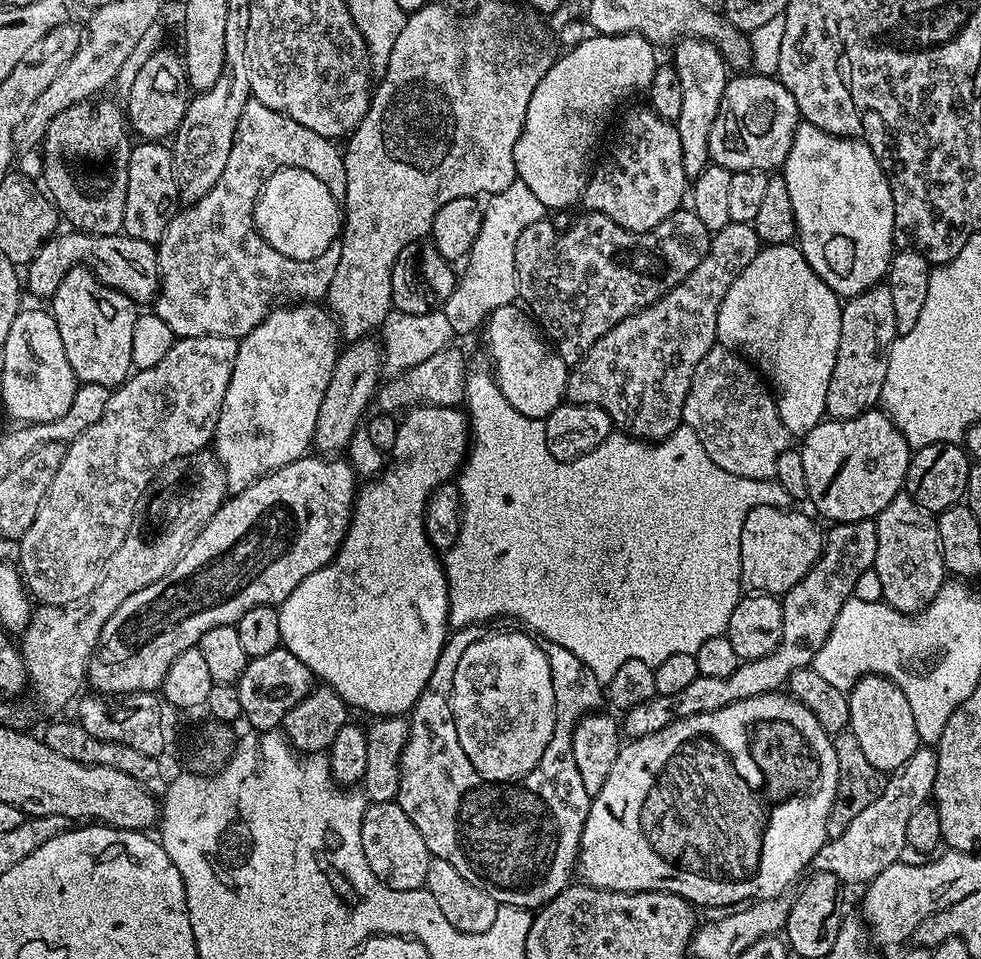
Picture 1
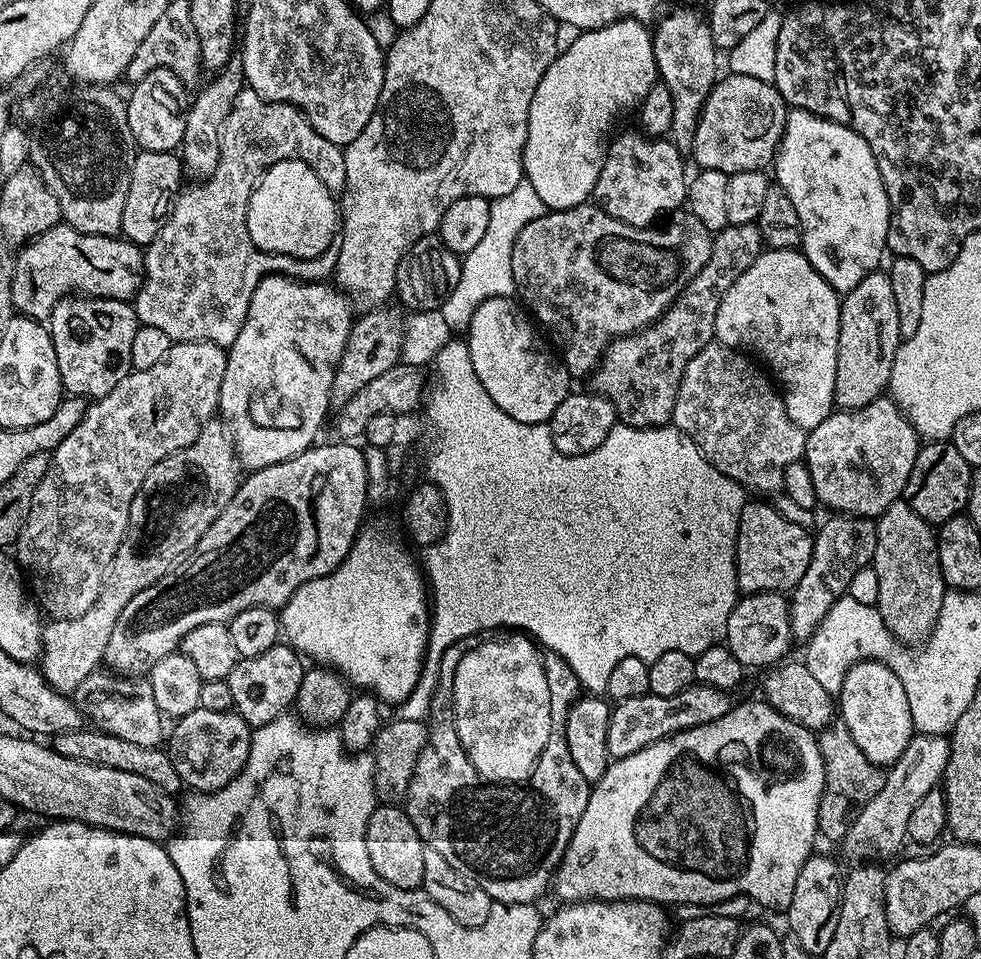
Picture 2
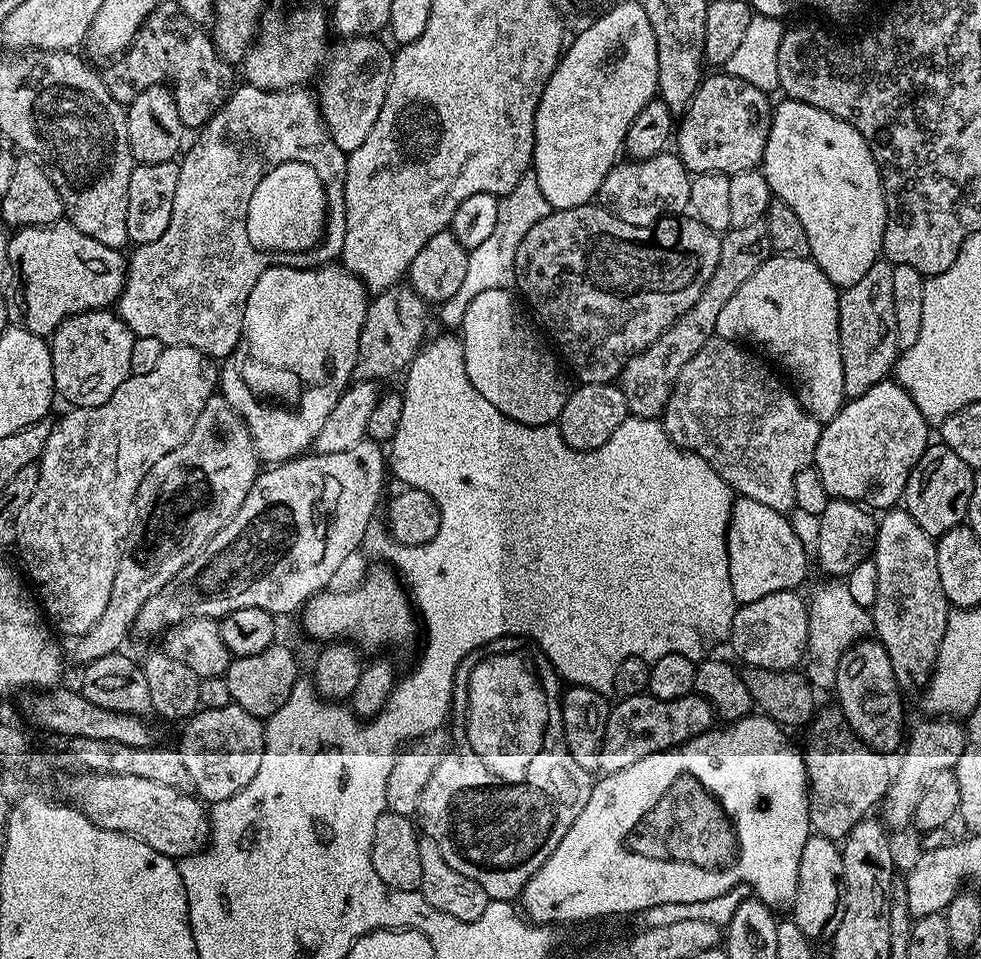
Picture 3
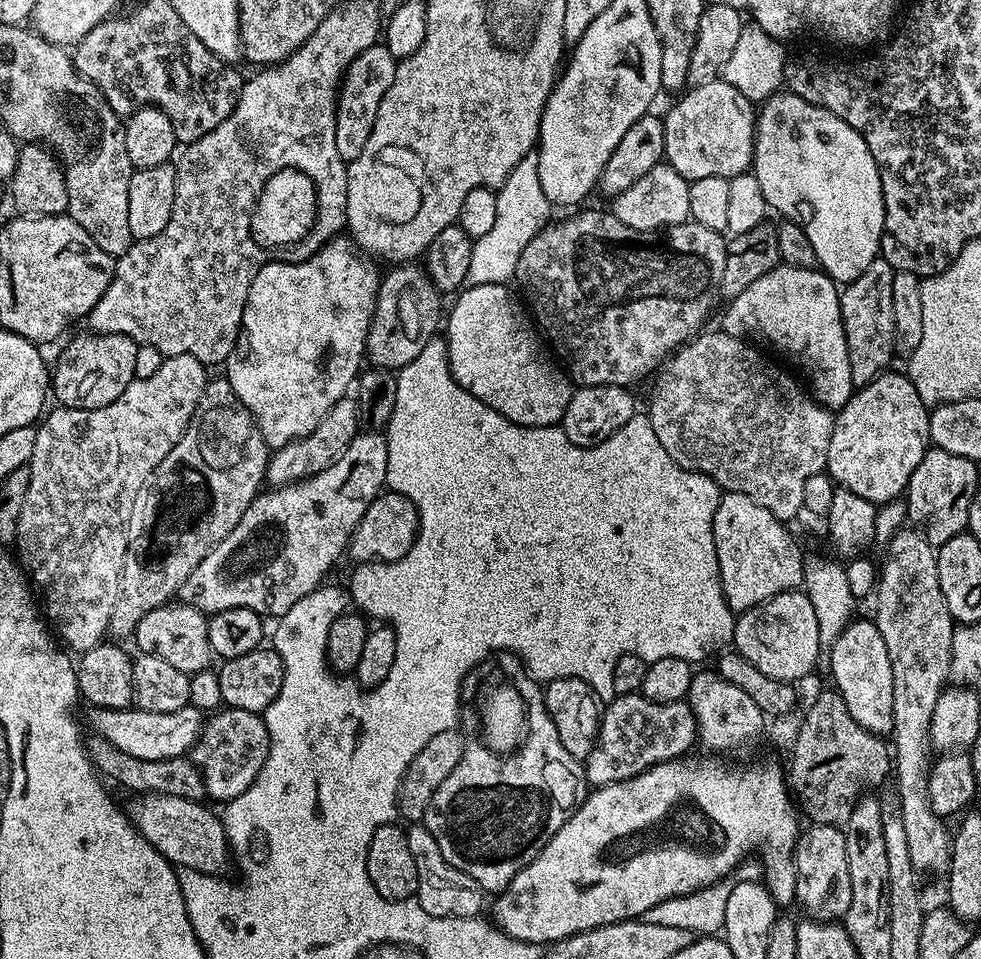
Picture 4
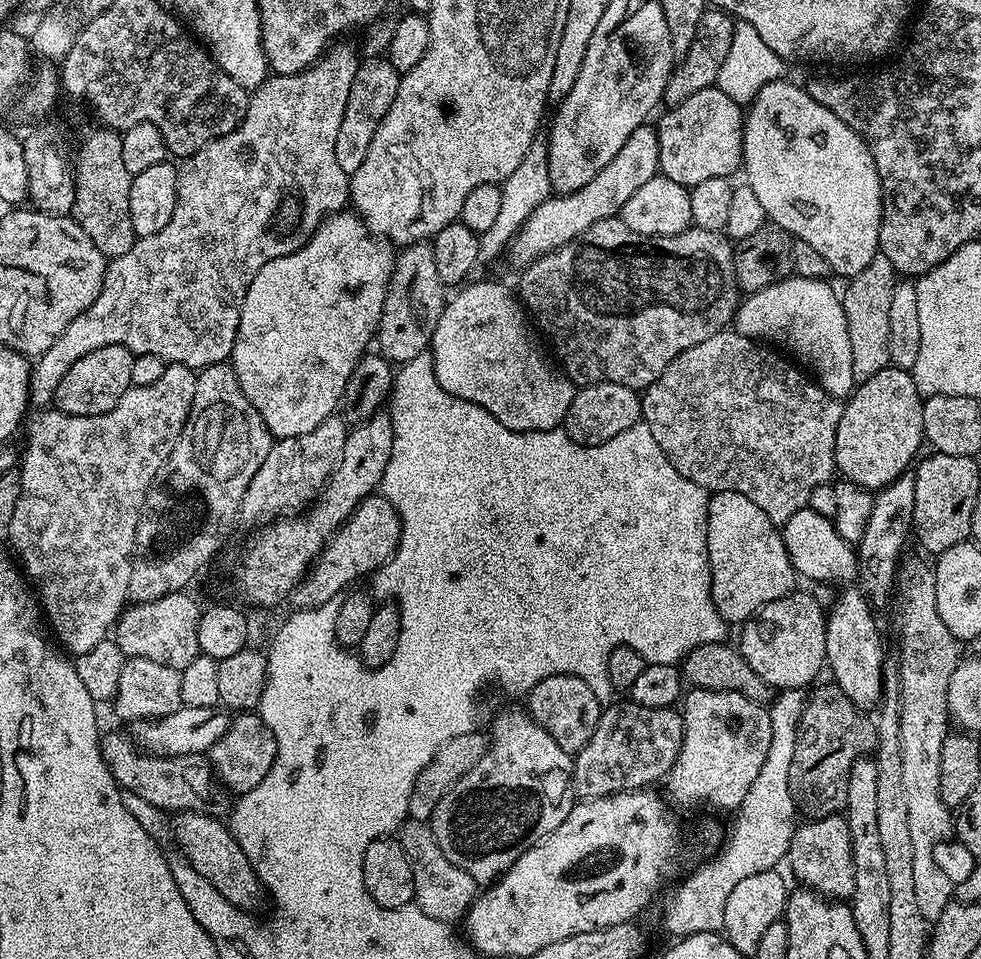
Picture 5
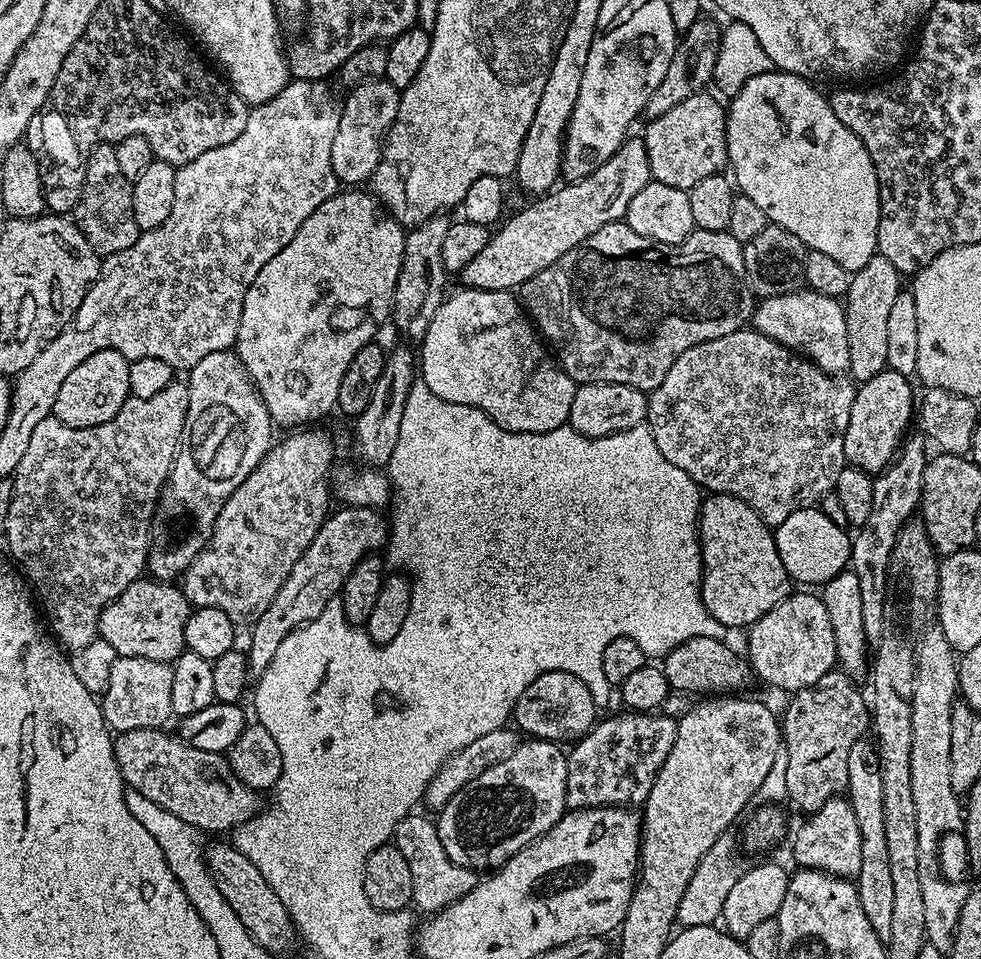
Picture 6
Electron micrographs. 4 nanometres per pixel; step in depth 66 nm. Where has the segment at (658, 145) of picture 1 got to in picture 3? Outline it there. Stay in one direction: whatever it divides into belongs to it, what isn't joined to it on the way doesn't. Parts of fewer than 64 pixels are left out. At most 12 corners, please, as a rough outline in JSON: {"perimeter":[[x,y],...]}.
{"perimeter":[[675,151],[613,164],[600,207],[649,228],[688,207]]}

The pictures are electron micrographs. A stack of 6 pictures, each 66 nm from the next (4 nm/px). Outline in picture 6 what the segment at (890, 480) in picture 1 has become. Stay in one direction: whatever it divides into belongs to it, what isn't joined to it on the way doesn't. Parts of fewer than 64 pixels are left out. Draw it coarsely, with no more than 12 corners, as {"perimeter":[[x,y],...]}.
{"perimeter":[[909,377],[857,387],[844,435],[851,467],[879,474],[914,420]]}

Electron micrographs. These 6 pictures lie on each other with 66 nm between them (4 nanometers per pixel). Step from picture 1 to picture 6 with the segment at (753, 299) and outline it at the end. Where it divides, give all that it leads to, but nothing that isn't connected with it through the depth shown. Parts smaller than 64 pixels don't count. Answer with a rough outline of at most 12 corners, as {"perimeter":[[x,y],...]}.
{"perimeter":[[811,290],[763,297],[757,332],[830,376],[847,373],[837,297]]}

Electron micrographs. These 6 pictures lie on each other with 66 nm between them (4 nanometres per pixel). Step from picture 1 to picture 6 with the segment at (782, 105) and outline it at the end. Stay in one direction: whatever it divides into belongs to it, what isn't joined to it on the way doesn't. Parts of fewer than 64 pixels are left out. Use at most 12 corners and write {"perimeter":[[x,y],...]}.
{"perimeter":[[707,91],[643,125],[652,179],[725,171],[726,108]]}

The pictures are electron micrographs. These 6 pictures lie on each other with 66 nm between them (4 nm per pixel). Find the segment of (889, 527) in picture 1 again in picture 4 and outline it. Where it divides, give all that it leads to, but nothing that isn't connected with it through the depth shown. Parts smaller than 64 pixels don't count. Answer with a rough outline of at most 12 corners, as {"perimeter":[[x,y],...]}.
{"perimeter":[[905,526],[883,552],[874,619],[894,674],[898,811],[910,862],[943,869],[928,801],[930,718],[954,621],[936,548]]}

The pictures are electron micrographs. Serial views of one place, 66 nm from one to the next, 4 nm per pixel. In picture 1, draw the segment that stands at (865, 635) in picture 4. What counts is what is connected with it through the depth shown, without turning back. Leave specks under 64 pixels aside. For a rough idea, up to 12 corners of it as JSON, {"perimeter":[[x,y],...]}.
{"perimeter":[[864,676],[848,693],[850,731],[879,772],[922,747],[906,694]]}

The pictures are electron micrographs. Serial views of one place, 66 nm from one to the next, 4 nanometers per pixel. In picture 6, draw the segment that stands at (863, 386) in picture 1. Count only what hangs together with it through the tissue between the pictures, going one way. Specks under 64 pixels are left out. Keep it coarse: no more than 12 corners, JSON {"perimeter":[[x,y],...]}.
{"perimeter":[[879,254],[843,301],[847,375],[885,371],[888,315],[902,274]]}

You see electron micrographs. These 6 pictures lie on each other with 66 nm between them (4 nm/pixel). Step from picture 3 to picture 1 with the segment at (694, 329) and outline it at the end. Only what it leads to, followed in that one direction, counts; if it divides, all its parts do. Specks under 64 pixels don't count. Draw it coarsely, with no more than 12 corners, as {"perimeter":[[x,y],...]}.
{"perimeter":[[712,236],[674,290],[622,318],[565,397],[634,440],[681,427],[718,310],[762,242]]}

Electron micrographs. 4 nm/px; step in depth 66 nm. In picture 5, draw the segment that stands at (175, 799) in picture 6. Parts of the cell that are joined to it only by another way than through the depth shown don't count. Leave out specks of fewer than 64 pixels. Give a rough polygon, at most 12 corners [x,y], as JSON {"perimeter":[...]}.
{"perimeter":[[105,731],[121,788],[165,814],[219,817],[230,799],[207,755],[153,756]]}

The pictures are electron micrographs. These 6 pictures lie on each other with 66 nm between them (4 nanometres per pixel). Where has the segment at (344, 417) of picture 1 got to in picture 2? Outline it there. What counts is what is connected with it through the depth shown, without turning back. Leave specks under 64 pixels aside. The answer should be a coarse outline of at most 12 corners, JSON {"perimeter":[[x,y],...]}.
{"perimeter":[[381,306],[355,317],[334,374],[339,410],[401,363],[406,316]]}

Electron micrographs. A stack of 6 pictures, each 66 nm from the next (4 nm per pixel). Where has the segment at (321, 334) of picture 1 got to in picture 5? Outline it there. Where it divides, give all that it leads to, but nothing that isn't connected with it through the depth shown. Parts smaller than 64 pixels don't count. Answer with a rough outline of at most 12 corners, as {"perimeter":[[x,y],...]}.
{"perimeter":[[325,216],[246,290],[230,363],[276,438],[341,407],[393,245]]}

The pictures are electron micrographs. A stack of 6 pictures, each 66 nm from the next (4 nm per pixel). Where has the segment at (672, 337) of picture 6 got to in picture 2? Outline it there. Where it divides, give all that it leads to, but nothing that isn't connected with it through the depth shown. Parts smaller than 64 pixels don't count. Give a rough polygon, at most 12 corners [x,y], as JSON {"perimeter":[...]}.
{"perimeter":[[592,202],[514,242],[515,295],[568,369],[654,324],[706,266],[687,210]]}

